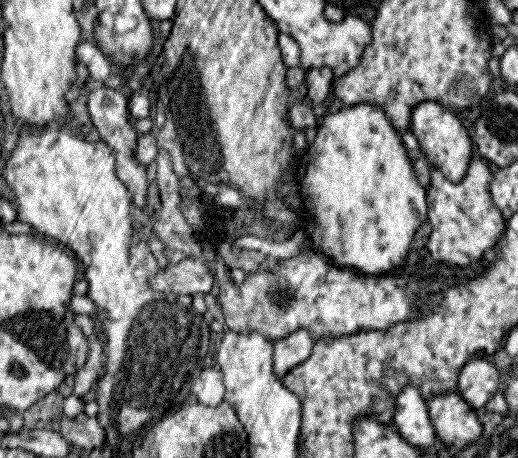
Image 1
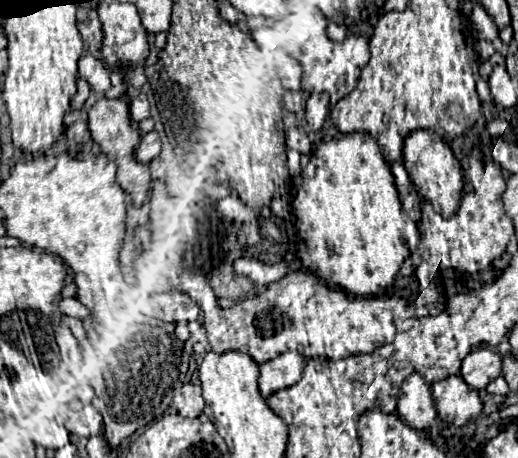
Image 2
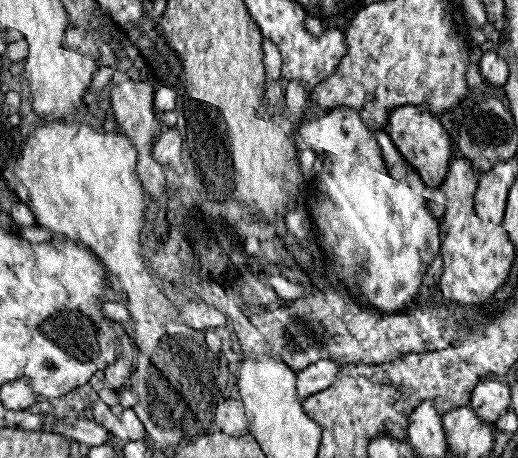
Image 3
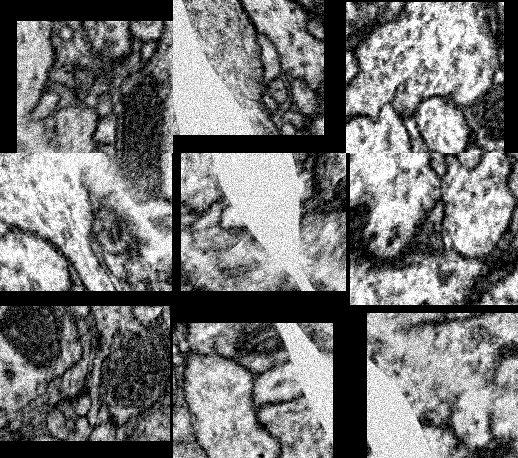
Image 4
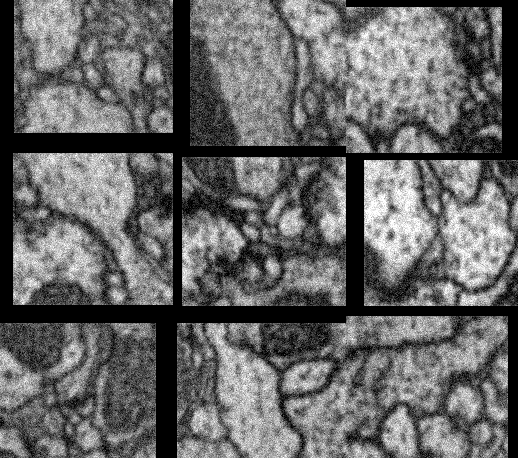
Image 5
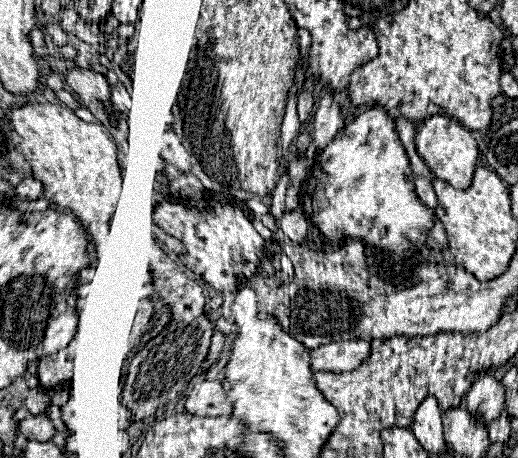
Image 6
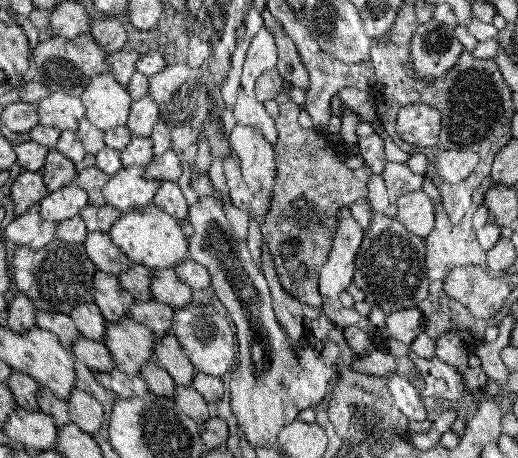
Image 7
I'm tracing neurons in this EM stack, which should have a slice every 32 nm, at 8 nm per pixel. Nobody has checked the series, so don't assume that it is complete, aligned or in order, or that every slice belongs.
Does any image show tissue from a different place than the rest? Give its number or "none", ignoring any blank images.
7

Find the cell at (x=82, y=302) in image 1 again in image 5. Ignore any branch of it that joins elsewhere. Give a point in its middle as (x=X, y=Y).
(x=117, y=296)

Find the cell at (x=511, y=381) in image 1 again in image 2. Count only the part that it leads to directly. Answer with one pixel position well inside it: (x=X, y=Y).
(x=517, y=376)

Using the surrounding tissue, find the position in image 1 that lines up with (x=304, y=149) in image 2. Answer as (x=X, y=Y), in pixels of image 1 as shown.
(x=310, y=125)

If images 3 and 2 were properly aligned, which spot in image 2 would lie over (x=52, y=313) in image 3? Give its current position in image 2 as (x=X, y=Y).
(x=9, y=309)

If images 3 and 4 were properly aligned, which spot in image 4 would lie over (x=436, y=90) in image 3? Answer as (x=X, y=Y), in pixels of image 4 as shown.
(x=463, y=84)

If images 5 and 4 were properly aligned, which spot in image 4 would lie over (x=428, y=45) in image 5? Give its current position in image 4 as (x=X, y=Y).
(x=459, y=23)

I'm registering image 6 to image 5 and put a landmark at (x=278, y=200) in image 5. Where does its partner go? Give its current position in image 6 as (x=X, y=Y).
(x=277, y=200)

